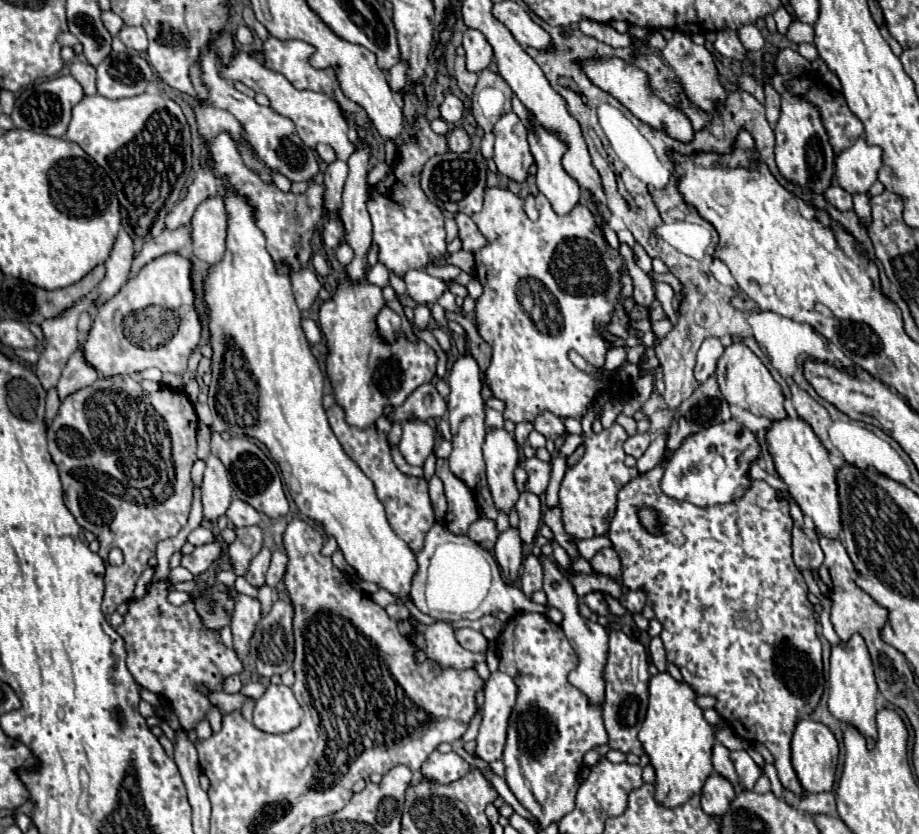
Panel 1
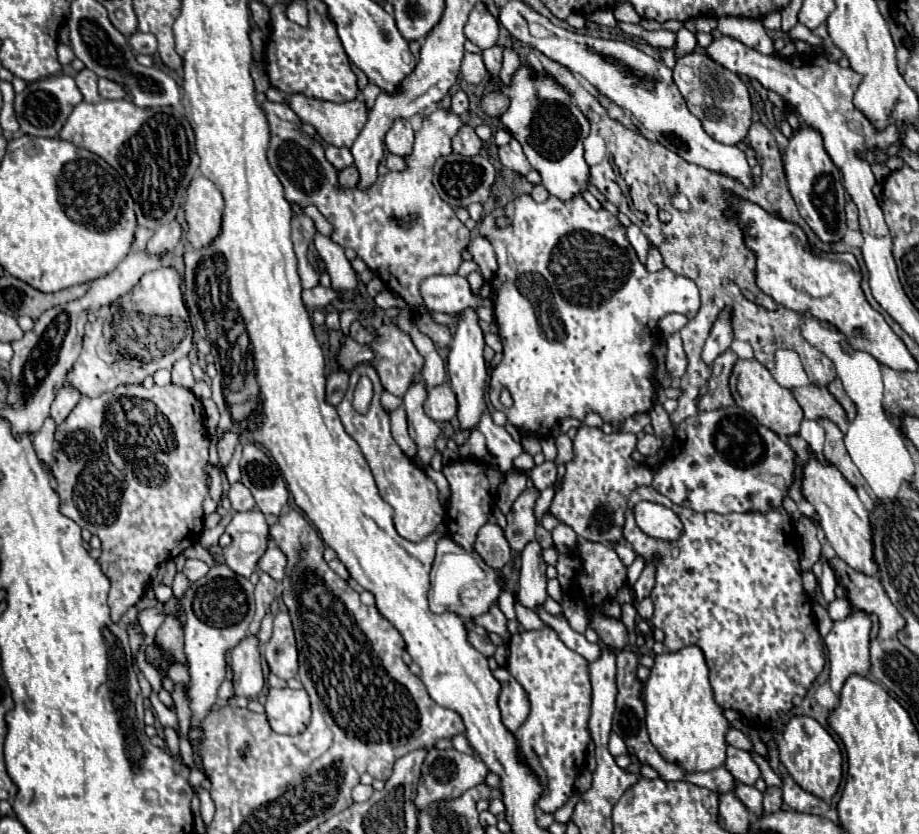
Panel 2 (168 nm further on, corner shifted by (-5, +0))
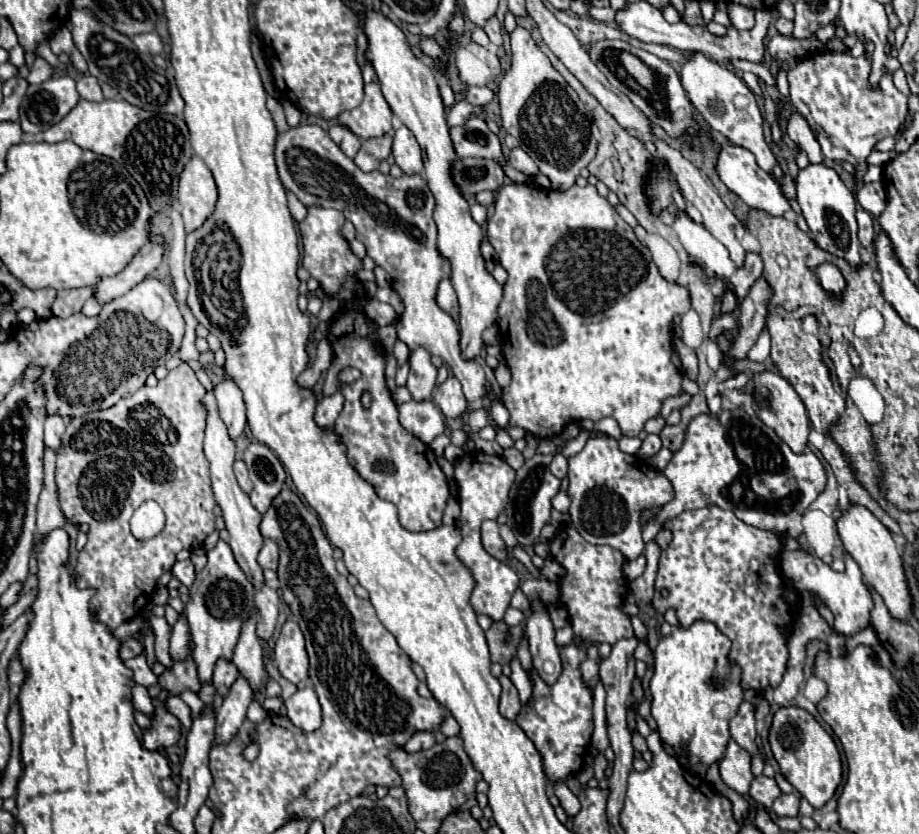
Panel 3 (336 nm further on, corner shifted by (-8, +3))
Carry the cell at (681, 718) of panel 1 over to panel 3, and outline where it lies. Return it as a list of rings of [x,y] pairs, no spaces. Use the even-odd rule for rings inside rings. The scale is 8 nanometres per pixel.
[[[700,619],[700,621],[694,621],[690,627],[676,627],[670,635],[662,635],[660,641],[658,641],[658,645],[656,645],[656,649],[654,649],[654,677],[652,677],[652,681],[650,681],[650,691],[652,691],[652,697],[654,697],[654,699],[652,699],[652,717],[654,717],[656,723],[658,723],[658,731],[660,731],[662,741],[668,743],[668,745],[672,745],[672,747],[676,749],[676,753],[686,755],[688,761],[690,761],[692,771],[696,771],[696,773],[700,773],[700,775],[704,775],[704,773],[706,773],[706,767],[712,765],[714,761],[720,761],[720,757],[724,755],[726,743],[728,743],[728,739],[730,739],[728,723],[730,723],[730,719],[736,715],[740,703],[744,701],[744,691],[742,691],[742,685],[740,685],[742,671],[740,671],[740,667],[738,667],[736,663],[730,663],[730,659],[728,659],[730,645],[732,645],[732,641],[730,641],[714,623]]]

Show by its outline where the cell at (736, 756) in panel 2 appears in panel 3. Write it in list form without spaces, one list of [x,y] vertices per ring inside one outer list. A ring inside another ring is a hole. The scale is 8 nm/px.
[[[728,741],[726,753],[720,761],[720,777],[722,781],[734,789],[740,795],[746,795],[752,783],[752,773],[750,773],[750,755],[736,743]]]

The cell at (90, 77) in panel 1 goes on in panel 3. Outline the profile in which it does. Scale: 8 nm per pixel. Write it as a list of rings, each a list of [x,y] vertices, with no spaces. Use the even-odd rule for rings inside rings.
[[[84,75],[82,79],[78,79],[76,89],[78,89],[80,97],[86,101],[104,101],[102,89],[100,89],[96,77],[92,77],[92,75]]]

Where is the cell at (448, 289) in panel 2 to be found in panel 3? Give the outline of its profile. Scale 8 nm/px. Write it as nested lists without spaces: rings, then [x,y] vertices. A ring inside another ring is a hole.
[[[450,279],[440,281],[436,301],[438,301],[438,307],[444,309],[450,317],[454,317],[454,319],[458,317],[458,299],[456,299],[456,291],[454,291]]]

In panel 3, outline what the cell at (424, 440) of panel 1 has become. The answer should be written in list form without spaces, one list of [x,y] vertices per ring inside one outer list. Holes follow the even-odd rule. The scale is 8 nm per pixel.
[[[416,347],[410,353],[410,375],[406,387],[416,401],[430,399],[436,383],[436,367],[432,365],[430,357],[430,351],[424,347]]]

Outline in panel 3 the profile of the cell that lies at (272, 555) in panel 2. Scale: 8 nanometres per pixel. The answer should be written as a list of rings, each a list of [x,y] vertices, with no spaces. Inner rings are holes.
[[[270,539],[264,541],[264,547],[260,549],[260,555],[258,555],[258,563],[262,569],[272,569],[276,571],[278,569],[278,545]]]

